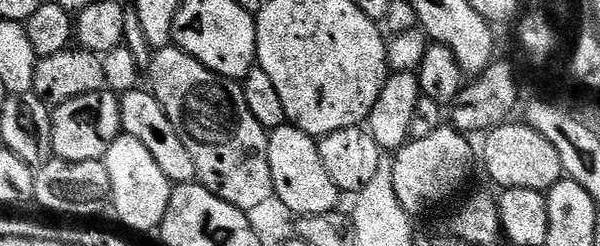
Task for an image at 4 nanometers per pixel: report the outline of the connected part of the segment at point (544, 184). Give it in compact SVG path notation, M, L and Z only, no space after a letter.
M526 124L512 125L495 126L483 135L485 172L497 182L497 187L506 190L530 188L546 192L558 179L565 177L562 160L558 160L558 152L554 152L554 144Z

